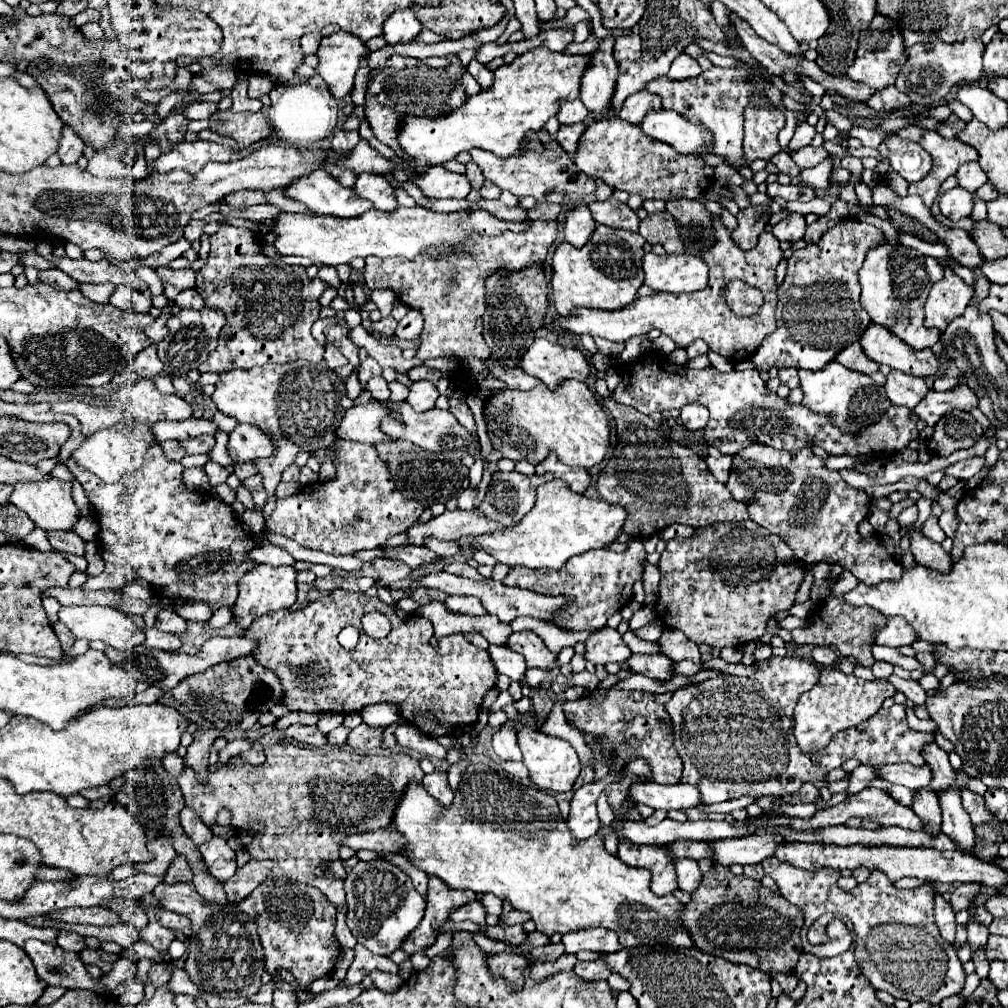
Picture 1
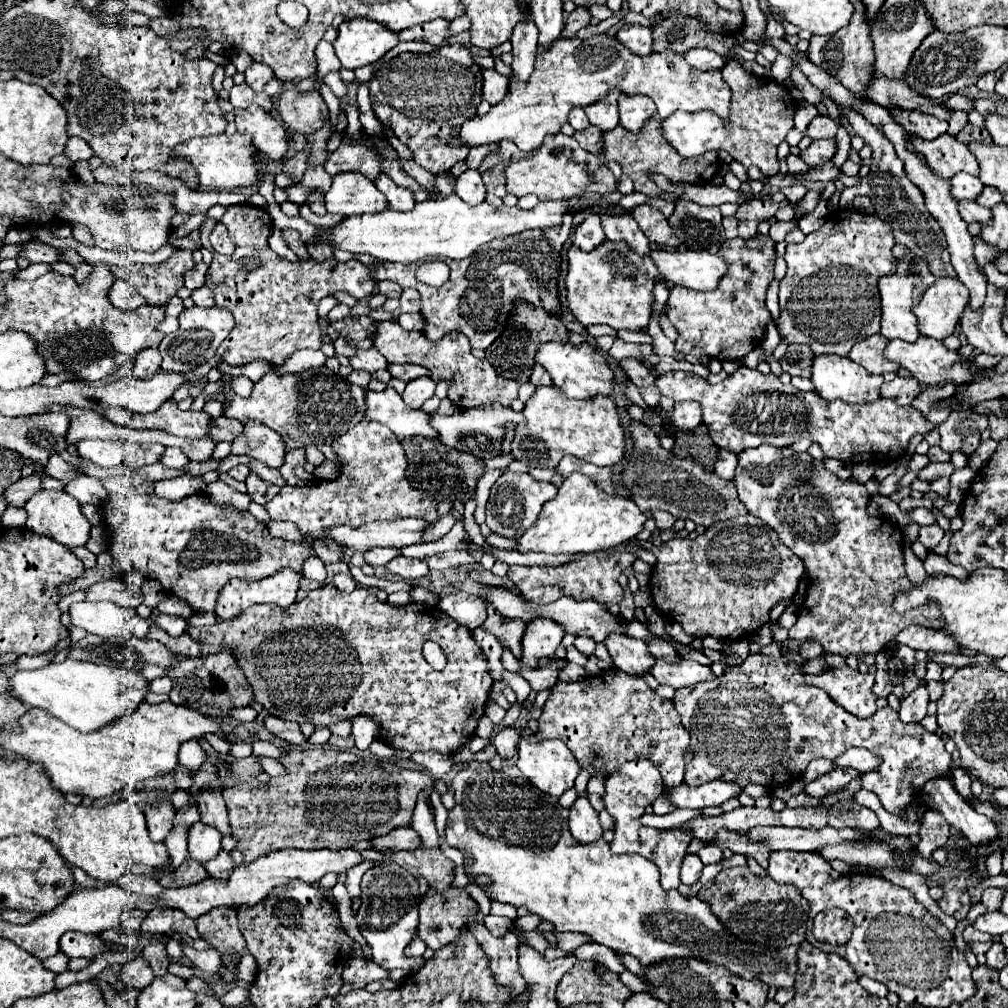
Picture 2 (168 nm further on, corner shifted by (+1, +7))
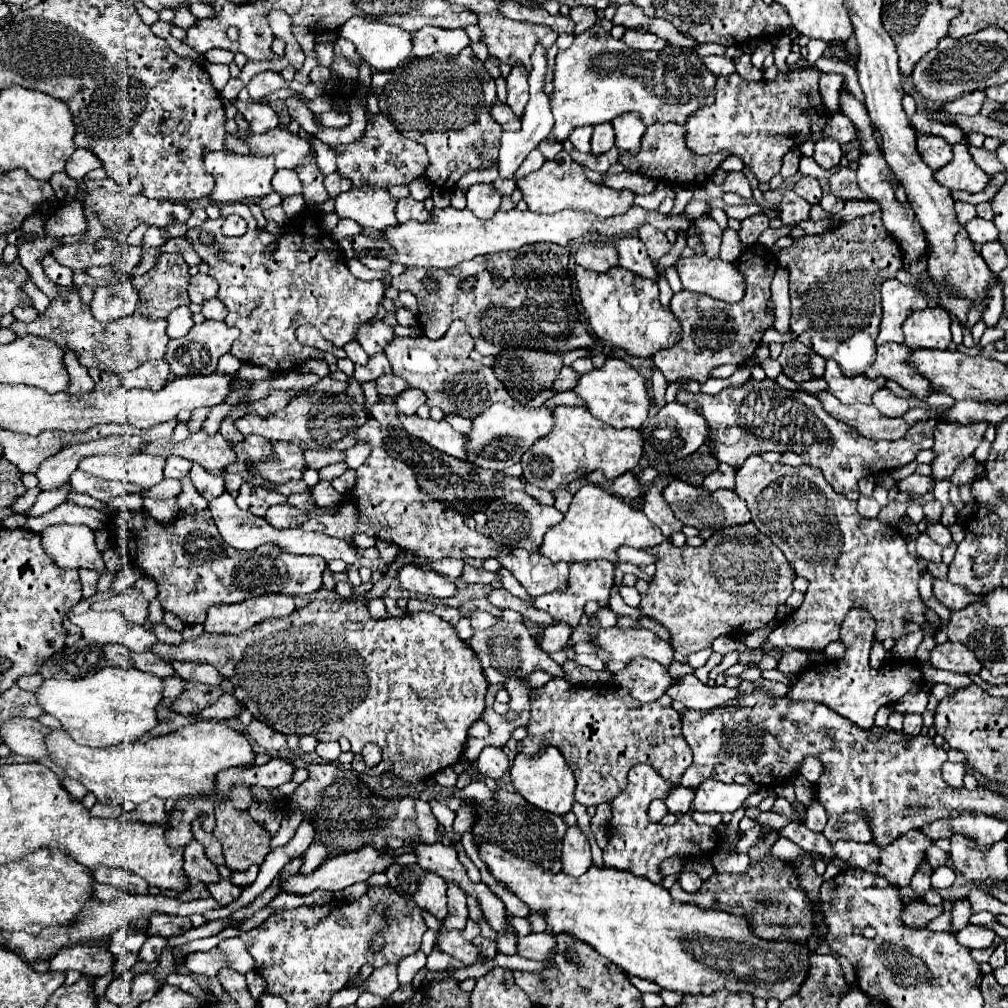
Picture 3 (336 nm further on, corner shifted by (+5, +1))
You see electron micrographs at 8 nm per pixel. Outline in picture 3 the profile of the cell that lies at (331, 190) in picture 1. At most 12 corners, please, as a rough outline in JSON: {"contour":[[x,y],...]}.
{"contour":[[382,187],[336,197],[338,217],[374,231],[398,225],[396,199]]}

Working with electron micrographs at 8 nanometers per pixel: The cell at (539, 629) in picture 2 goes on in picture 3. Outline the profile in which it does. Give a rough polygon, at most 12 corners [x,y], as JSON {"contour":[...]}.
{"contour":[[566,623],[546,627],[540,647],[546,653],[572,653],[572,627]]}

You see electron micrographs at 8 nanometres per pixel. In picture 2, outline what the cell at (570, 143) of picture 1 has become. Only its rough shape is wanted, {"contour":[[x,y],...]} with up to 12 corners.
{"contour":[[588,125],[572,137],[590,153],[600,153],[602,133]]}

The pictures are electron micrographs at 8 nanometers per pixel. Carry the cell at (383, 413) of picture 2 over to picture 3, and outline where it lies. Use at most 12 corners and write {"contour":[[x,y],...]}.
{"contour":[[398,417],[410,435],[468,461],[466,435],[446,421]]}

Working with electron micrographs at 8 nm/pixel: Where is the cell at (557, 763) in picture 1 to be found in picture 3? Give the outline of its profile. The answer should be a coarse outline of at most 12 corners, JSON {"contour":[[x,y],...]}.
{"contour":[[554,747],[518,753],[510,779],[534,807],[564,815],[576,779]]}

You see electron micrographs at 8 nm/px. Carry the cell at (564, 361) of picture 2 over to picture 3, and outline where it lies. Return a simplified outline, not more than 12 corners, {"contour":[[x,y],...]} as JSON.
{"contour":[[606,359],[574,389],[594,417],[640,429],[652,399],[624,359]]}

